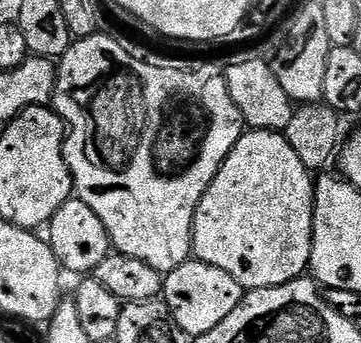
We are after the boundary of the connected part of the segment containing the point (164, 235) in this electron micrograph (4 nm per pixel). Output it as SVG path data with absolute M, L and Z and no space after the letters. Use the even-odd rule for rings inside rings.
M105 33L87 39L74 39L70 48L62 54L61 59L57 60L56 66L58 80L54 82L52 107L68 124L66 144L62 148L70 175L74 179L73 194L80 201L84 201L84 205L88 205L88 209L92 209L92 213L96 213L100 221L104 221L104 229L117 254L136 257L136 261L144 261L144 265L152 265L152 269L163 273L184 265L192 255L194 215L198 212L200 201L212 185L216 173L222 168L223 161L229 157L236 141L240 141L244 133L242 114L236 101L232 101L228 93L223 68L221 66L218 68L214 63L194 63L191 67L161 67L158 63L145 63L144 60L137 59L120 40L113 39Z

